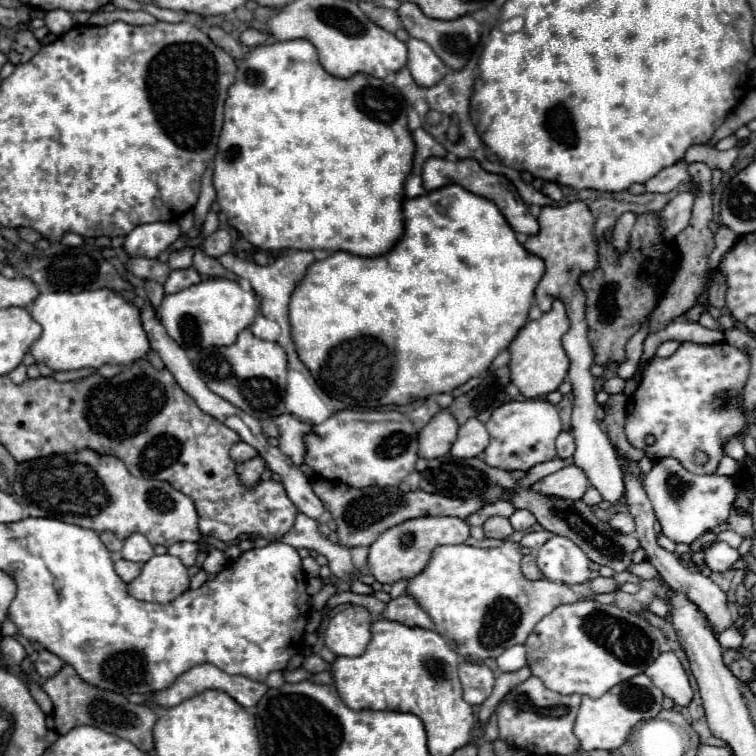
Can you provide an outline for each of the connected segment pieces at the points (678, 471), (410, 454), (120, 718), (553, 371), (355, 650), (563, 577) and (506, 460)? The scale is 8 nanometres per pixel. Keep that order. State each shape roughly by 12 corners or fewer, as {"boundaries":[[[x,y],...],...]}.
{"boundaries":[[[656,460],[644,488],[670,540],[692,544],[726,522],[730,476]],[[342,410],[306,464],[352,488],[400,486],[418,430],[400,412]],[[64,666],[40,688],[58,734],[88,724],[154,748],[156,714]],[[566,308],[550,312],[512,340],[510,376],[526,398],[558,390],[568,360],[560,340]],[[346,606],[326,622],[324,644],[336,656],[360,656],[374,616]],[[564,536],[536,554],[544,578],[590,580],[588,556]],[[548,400],[506,402],[486,422],[484,462],[530,470],[556,458]]]}

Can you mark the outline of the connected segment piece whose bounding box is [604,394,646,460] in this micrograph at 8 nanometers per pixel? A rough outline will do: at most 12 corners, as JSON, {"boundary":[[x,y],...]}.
{"boundary":[[614,394],[604,406],[604,426],[610,442],[630,460],[644,458],[624,434],[624,394]]}

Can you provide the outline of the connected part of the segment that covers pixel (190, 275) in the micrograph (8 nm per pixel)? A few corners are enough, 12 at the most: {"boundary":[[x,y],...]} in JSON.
{"boundary":[[194,268],[172,270],[164,294],[174,294],[202,278]]}

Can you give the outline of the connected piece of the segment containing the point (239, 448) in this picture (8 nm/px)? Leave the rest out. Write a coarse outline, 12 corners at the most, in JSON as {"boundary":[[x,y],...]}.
{"boundary":[[246,442],[234,444],[230,456],[240,464],[258,456]]}

